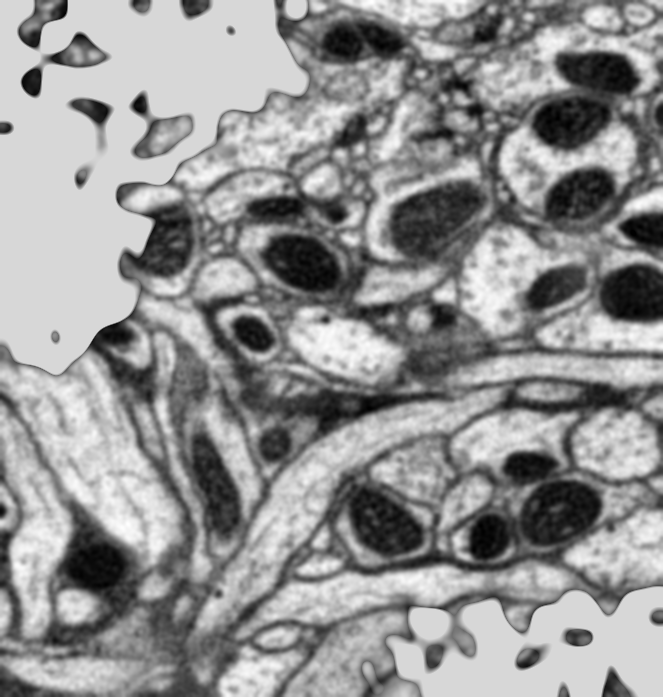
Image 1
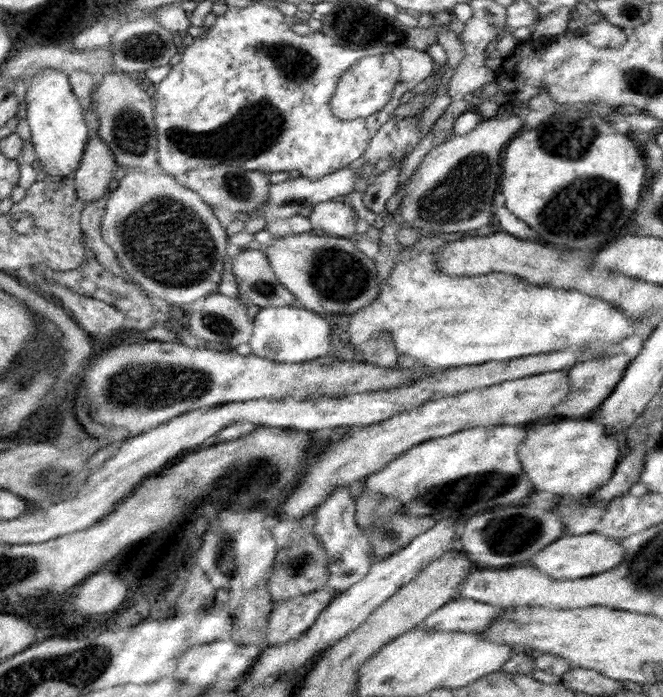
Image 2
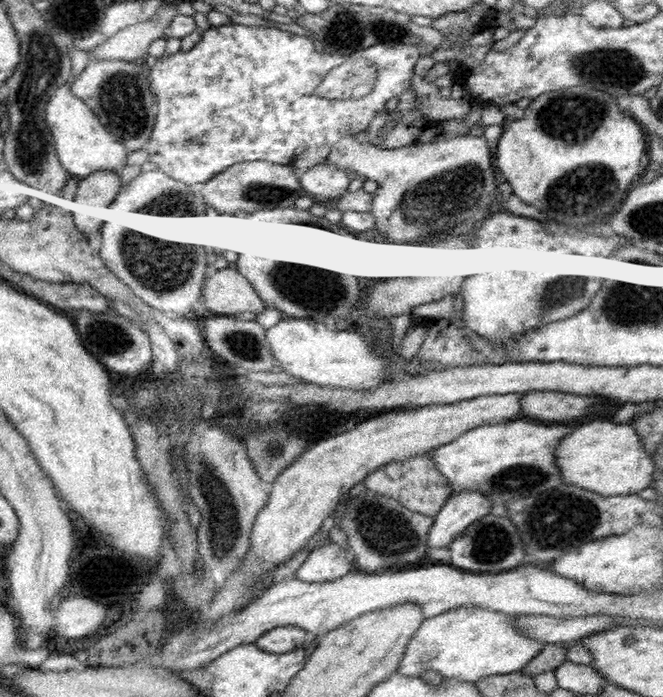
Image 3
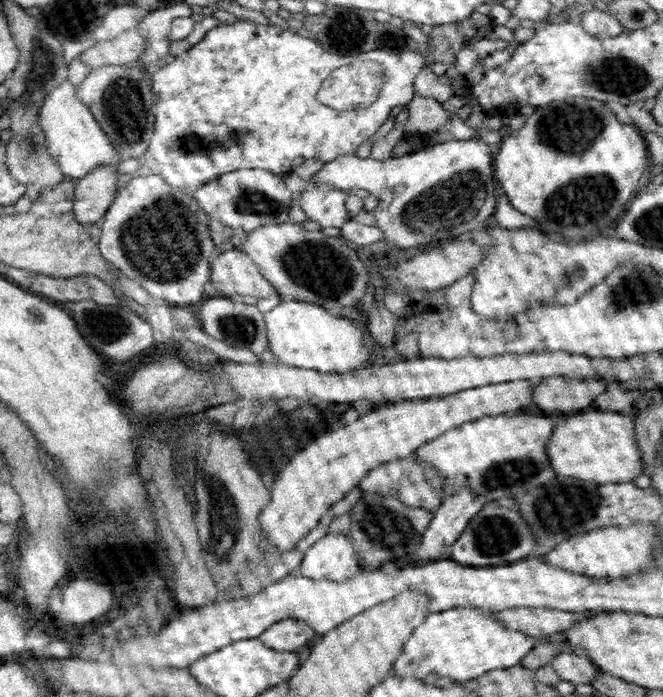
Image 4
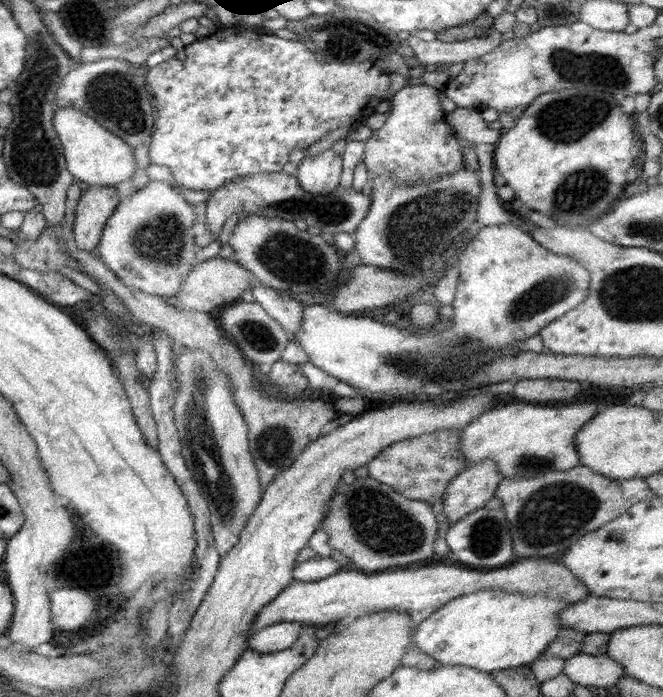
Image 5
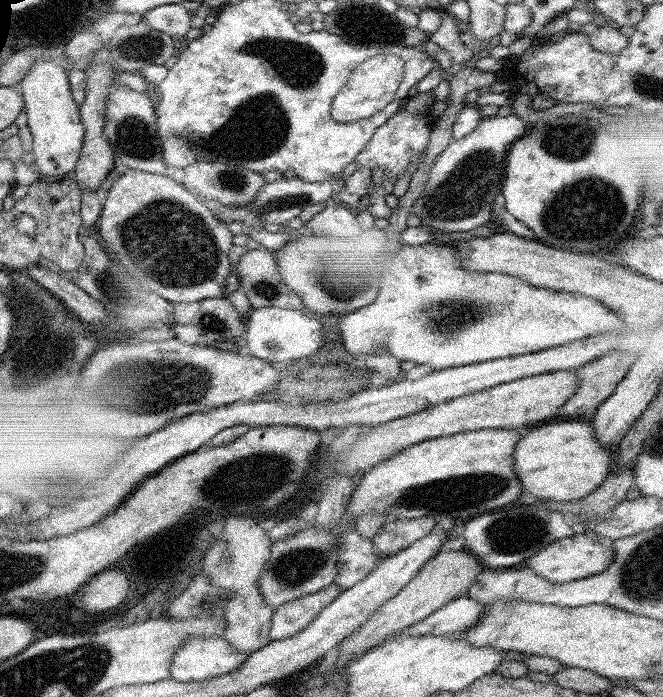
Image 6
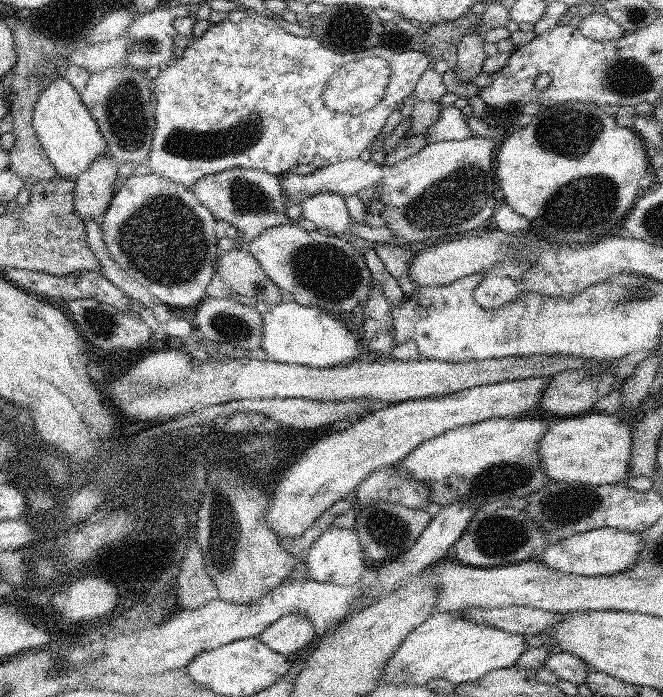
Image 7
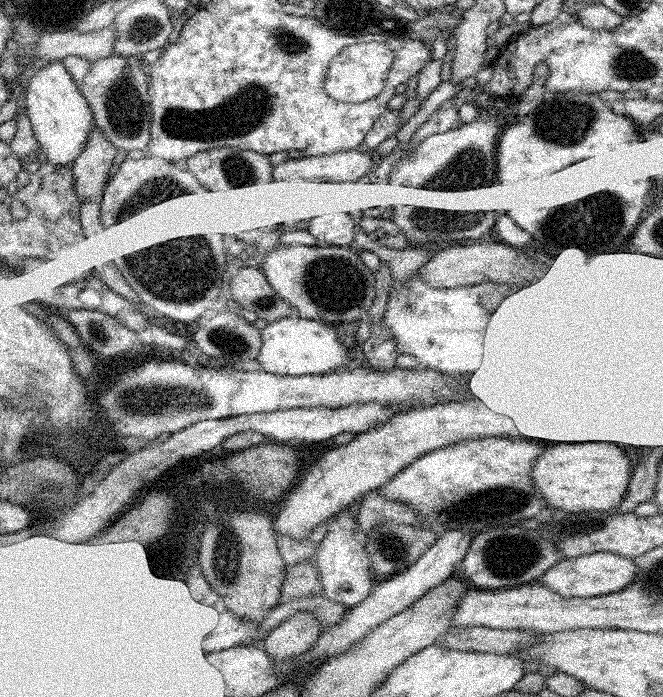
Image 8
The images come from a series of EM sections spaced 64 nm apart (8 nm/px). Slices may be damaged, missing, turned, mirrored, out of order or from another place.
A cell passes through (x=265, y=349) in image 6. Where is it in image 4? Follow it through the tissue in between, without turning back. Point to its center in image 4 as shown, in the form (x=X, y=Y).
(x=300, y=335)

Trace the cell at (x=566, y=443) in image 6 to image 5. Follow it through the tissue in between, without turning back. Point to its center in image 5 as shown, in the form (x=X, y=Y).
(x=623, y=442)

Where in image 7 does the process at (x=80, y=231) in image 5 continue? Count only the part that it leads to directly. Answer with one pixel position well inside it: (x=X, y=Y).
(x=93, y=190)

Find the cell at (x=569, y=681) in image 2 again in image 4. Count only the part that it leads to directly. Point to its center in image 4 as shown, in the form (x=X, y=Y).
(x=624, y=693)

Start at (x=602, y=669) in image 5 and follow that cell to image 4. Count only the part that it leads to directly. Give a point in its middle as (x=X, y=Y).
(x=574, y=668)

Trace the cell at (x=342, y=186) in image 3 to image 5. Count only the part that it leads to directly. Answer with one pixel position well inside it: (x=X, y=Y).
(x=320, y=175)

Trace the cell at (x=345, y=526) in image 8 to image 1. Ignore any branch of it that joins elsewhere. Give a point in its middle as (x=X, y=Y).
(x=319, y=565)

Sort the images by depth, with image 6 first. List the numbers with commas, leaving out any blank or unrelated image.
6, 2, 8, 7, 4, 3, 1, 5

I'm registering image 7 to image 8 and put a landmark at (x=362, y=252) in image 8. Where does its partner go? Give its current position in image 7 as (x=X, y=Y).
(x=360, y=243)

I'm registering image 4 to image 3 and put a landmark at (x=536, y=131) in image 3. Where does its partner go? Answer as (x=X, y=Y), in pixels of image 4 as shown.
(x=535, y=139)

